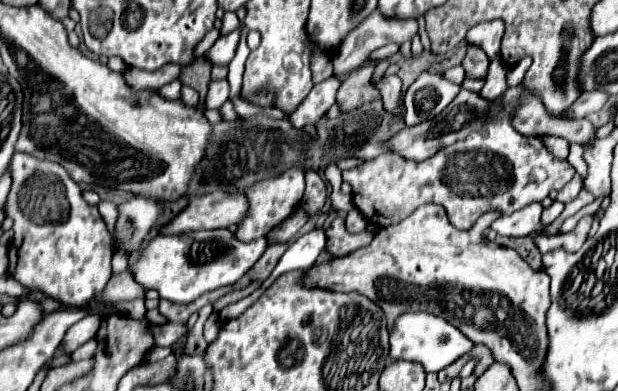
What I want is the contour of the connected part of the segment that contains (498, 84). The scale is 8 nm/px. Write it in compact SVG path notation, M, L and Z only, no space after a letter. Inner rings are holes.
M494 58L494 60L490 60L486 84L480 90L480 94L488 94L488 98L496 98L496 94L502 94L506 88L508 88L508 84L506 84L506 66L502 64L500 58Z

